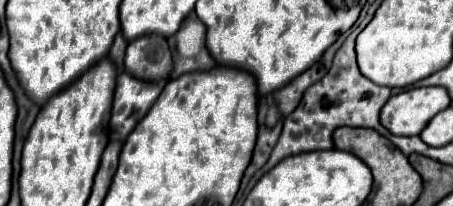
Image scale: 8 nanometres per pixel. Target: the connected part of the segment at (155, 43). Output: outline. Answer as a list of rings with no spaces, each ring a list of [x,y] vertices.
[[[139,37],[129,43],[125,69],[137,79],[167,79],[171,71],[171,51],[165,37]]]

